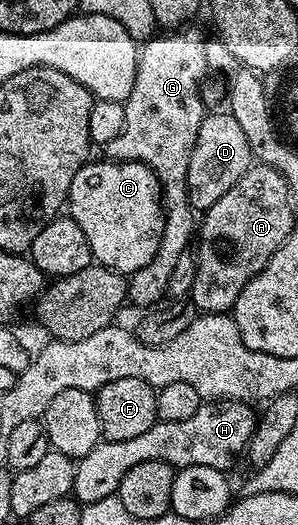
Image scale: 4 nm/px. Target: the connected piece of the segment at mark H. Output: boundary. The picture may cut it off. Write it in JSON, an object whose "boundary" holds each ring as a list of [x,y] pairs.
{"boundary":[[[215,399],[203,402],[196,414],[188,421],[154,423],[148,433],[139,433],[129,441],[103,441],[95,445],[92,453],[74,464],[73,498],[79,503],[104,501],[104,497],[118,494],[120,481],[132,465],[140,461],[164,461],[175,469],[192,465],[208,465],[217,471],[229,472],[230,466],[245,452],[248,441],[254,433],[256,415],[251,404],[240,403],[237,399]]]}

